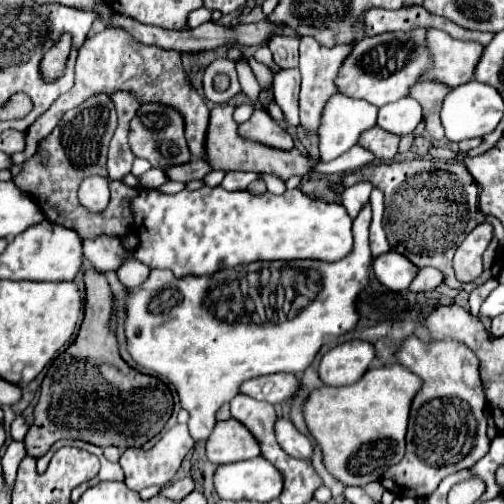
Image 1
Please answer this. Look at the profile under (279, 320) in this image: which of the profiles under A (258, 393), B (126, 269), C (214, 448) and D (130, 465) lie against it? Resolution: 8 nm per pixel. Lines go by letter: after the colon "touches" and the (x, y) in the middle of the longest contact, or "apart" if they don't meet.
A: touches (266, 375)
B: touches (141, 282)
C: touches (211, 431)
D: touches (189, 432)

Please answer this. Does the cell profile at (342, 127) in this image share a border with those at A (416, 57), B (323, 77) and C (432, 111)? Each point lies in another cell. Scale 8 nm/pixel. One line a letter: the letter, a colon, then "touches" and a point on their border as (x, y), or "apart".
A: touches (359, 98)
B: touches (322, 109)
C: apart

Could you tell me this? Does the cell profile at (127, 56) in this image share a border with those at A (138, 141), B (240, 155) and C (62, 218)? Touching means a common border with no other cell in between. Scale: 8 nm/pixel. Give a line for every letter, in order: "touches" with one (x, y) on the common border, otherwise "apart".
A: touches (181, 117)
B: touches (205, 132)
C: touches (59, 120)

